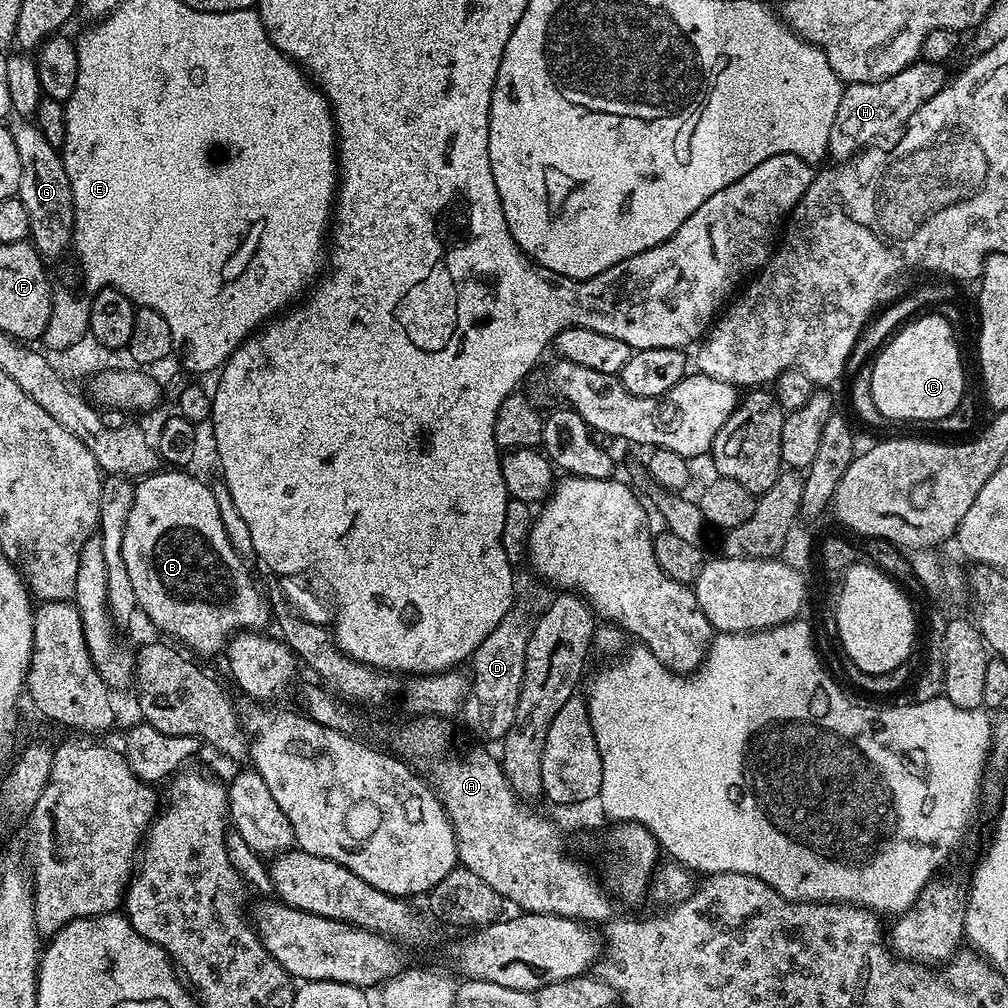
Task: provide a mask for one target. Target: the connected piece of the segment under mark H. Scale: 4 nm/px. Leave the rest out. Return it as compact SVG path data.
M917 62L898 70L890 78L878 82L858 82L847 85L841 91L838 114L834 114L834 126L828 139L828 156L836 162L852 159L869 146L880 142L883 136L899 133L908 120L946 83L944 64Z

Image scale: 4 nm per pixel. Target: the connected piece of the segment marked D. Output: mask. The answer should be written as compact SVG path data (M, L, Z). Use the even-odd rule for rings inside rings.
M531 579L515 589L510 610L470 657L472 672L462 717L478 735L489 736L496 742L503 741L510 726L514 726L514 714L518 714L518 694L522 690L522 674L526 666L526 642L530 642L534 626L542 614L546 614L554 599L553 589L547 583Z

